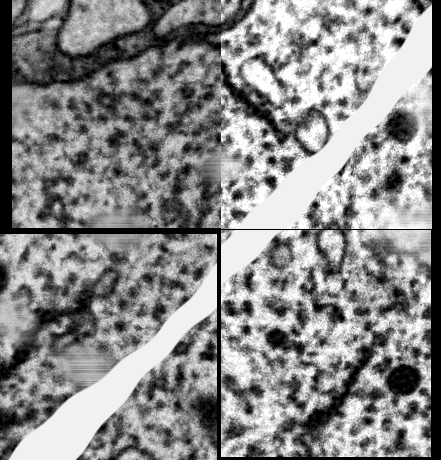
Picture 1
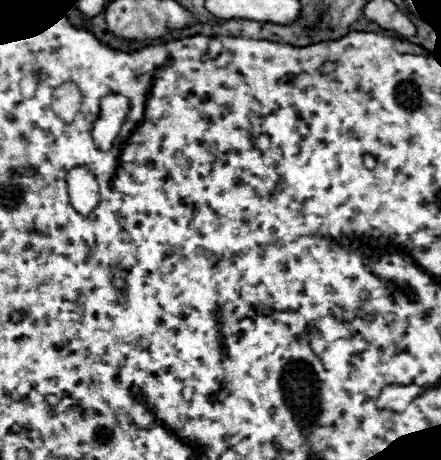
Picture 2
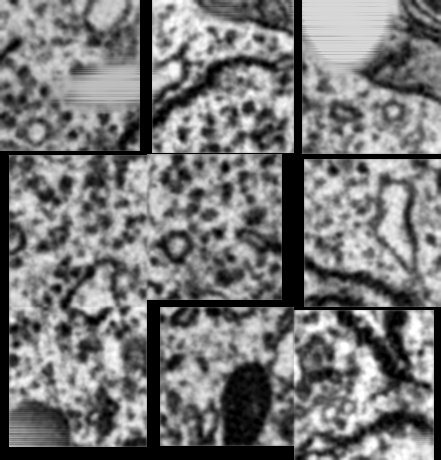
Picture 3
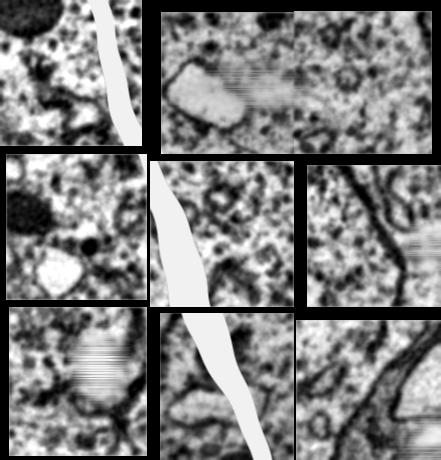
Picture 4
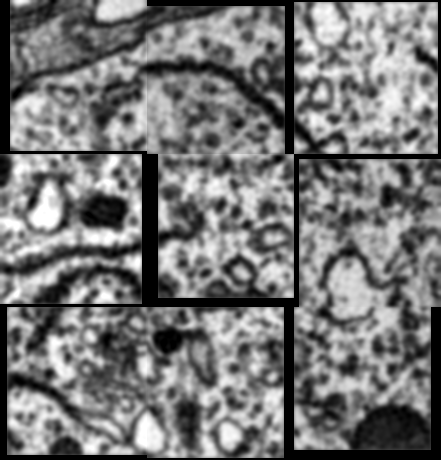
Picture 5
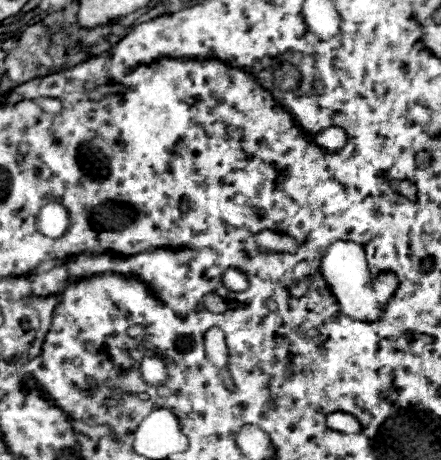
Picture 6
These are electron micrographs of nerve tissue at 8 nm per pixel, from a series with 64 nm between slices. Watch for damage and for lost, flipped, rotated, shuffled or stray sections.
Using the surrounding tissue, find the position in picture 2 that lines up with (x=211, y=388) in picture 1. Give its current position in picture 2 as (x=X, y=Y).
(x=287, y=361)

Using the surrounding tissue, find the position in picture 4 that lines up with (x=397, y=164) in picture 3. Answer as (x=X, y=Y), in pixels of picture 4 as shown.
(x=282, y=411)

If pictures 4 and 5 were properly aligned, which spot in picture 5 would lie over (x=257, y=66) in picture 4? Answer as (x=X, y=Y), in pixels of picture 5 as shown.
(x=393, y=261)

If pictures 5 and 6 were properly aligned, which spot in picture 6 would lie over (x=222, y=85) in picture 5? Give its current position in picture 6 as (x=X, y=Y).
(x=225, y=79)

